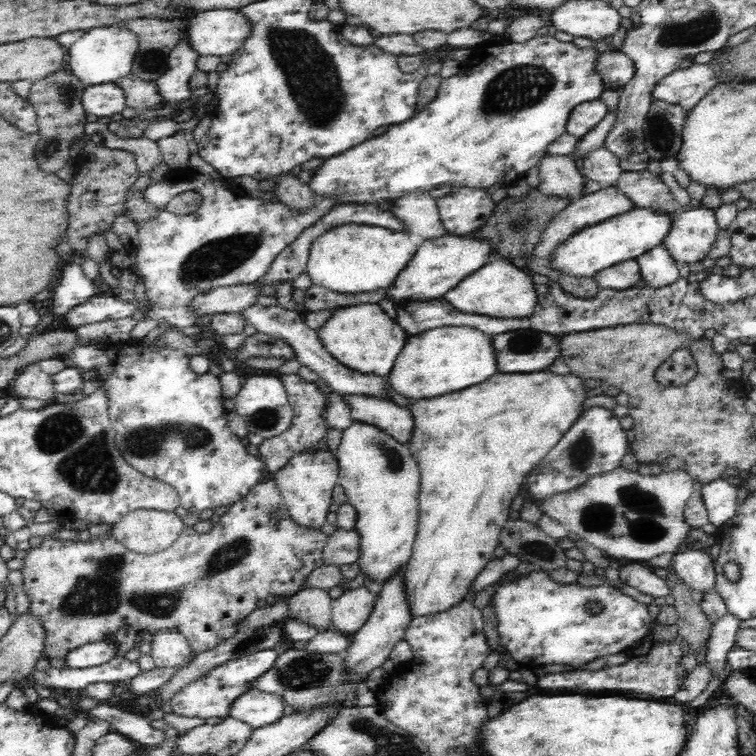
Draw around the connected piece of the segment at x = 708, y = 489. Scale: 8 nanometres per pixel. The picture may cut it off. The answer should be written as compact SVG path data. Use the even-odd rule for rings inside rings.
M717 479L703 486L701 494L709 522L722 527L737 512L737 488L725 479Z

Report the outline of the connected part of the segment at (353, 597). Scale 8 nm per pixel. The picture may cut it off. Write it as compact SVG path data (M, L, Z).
M364 585L346 589L341 596L332 601L331 620L333 630L349 637L367 624L374 611L377 595Z

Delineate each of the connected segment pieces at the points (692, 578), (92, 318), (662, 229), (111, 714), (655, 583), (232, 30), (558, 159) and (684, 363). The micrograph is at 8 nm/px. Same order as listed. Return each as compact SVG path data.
M704 549L676 553L671 560L671 568L691 590L703 593L715 590L714 563Z
M94 295L89 301L70 309L55 322L62 328L78 328L82 324L94 324L103 320L118 320L131 317L138 303L122 301L118 296Z
M630 208L628 212L619 213L608 220L593 224L588 228L579 230L569 239L562 241L551 254L551 268L558 270L562 275L574 277L594 277L600 270L610 268L630 259L636 259L654 248L657 244L663 243L670 227L673 226L674 214L661 212L656 208Z
M105 702L98 703L94 708L82 712L82 715L91 719L110 721L112 730L126 735L140 746L155 747L164 742L164 731L152 728L148 717L122 711Z
M636 561L626 564L619 568L619 578L632 588L637 588L644 594L651 594L653 597L664 596L665 598L671 594L670 587L666 581L658 577L653 568L642 566Z
M215 9L193 15L187 41L199 56L233 55L251 34L251 23L238 9Z
M544 153L538 163L538 191L546 195L560 196L570 202L584 196L586 178L569 155L554 156Z
M686 349L674 351L660 366L662 368L654 372L660 384L681 386L694 377L696 372L694 358L691 358L690 351Z

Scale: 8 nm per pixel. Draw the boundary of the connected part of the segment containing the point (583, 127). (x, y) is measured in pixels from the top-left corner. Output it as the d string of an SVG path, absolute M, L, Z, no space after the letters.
M600 98L591 100L588 103L578 104L569 116L566 132L572 134L578 140L584 134L590 133L590 130L594 130L608 111Z

